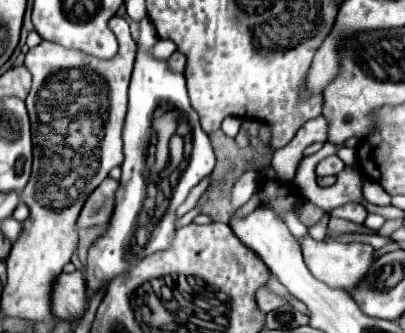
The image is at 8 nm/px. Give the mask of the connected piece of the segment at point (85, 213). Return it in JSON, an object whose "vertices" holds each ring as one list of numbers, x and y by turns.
{"vertices":[[107,178,105,182,101,182,95,192,87,198,77,226,79,228,89,228,89,226,105,226,109,222,109,216,113,212,113,200,115,200,115,190,117,190,119,182,113,178]]}

